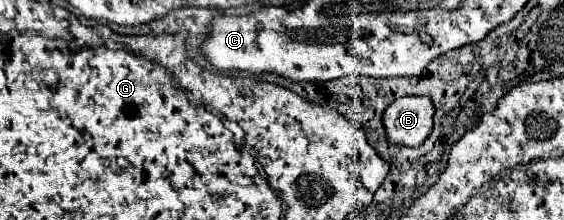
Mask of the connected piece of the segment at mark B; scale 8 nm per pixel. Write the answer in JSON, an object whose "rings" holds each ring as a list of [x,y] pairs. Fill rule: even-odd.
{"rings":[[[408,96],[392,102],[382,124],[388,142],[394,146],[420,146],[432,132],[434,106],[424,96]]]}

